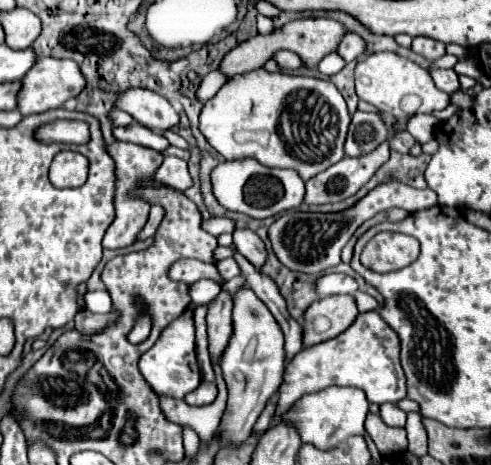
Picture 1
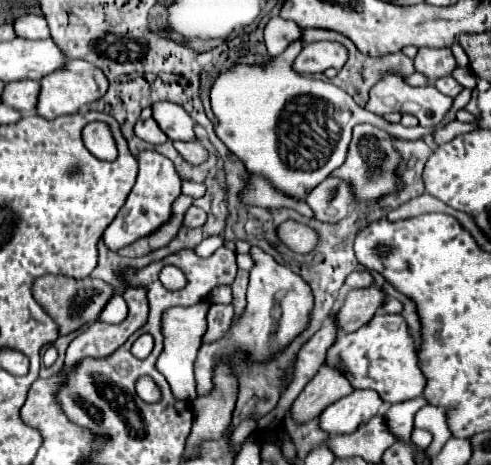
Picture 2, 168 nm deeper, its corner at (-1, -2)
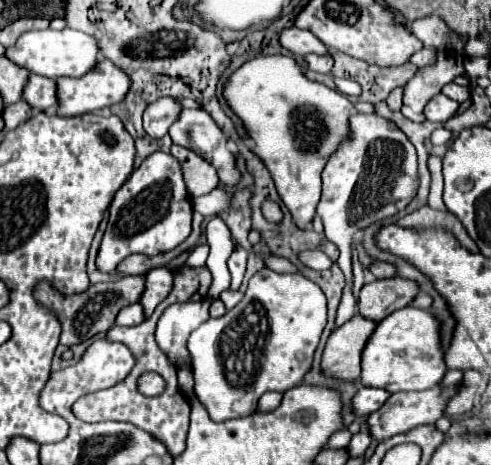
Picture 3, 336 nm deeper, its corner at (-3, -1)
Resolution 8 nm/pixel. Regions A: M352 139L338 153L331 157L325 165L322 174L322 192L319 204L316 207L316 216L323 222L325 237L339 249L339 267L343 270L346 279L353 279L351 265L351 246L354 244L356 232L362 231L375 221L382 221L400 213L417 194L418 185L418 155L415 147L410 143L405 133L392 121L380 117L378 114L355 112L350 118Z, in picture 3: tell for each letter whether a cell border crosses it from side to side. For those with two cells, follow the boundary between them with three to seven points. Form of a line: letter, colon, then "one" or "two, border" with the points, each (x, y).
A: one

